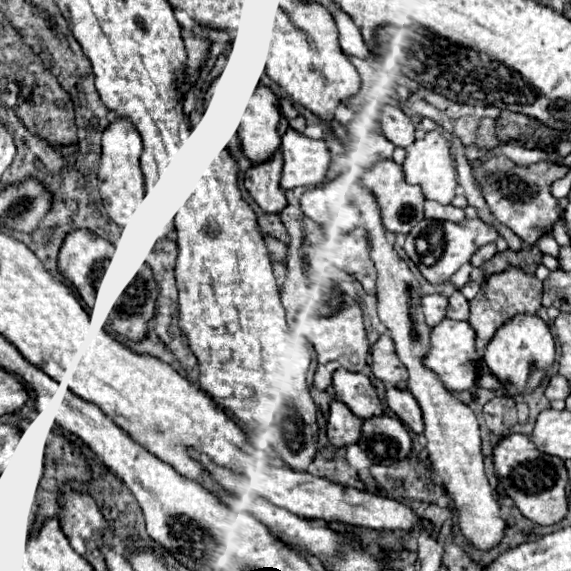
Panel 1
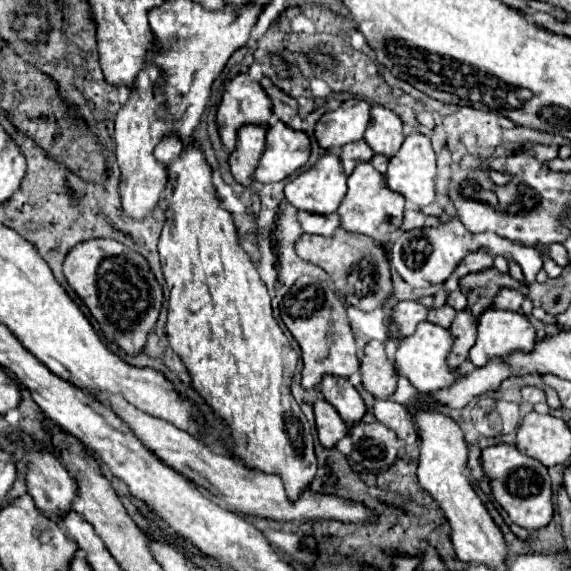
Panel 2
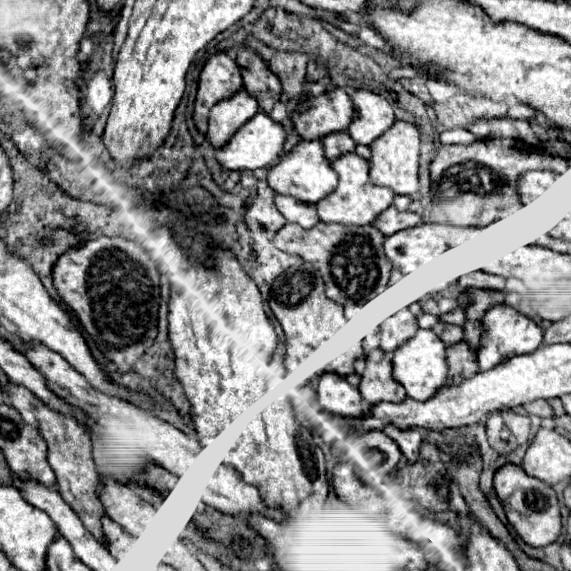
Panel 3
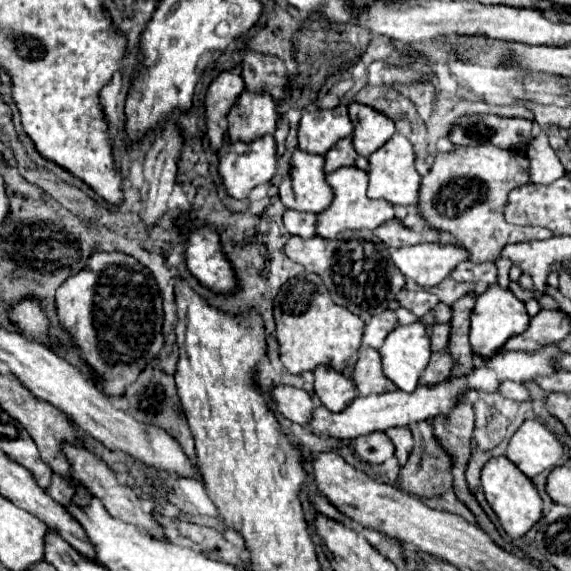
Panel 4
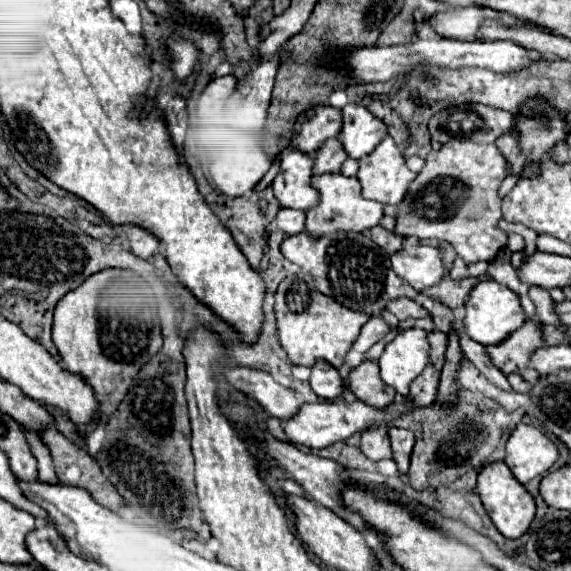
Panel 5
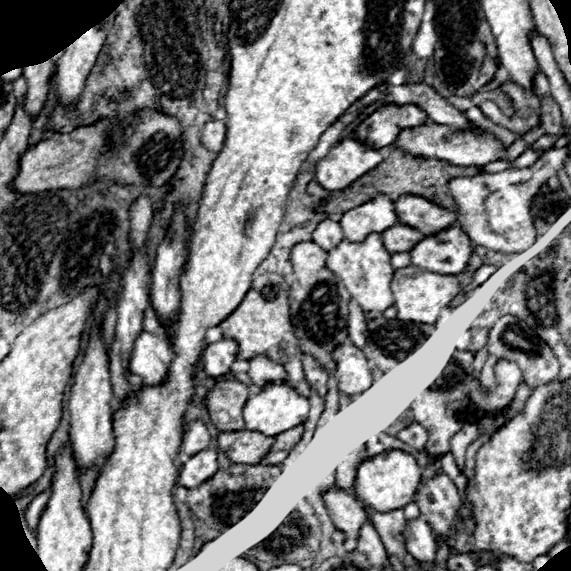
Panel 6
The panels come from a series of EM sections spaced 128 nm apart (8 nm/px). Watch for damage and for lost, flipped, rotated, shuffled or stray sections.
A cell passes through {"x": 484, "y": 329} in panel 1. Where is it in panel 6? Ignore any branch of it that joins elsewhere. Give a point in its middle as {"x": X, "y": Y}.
{"x": 239, "y": 447}

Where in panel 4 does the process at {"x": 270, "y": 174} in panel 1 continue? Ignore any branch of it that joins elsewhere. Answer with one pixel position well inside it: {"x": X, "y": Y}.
{"x": 255, "y": 115}

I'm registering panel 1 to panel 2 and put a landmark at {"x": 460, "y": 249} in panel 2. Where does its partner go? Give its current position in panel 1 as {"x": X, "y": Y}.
{"x": 468, "y": 245}

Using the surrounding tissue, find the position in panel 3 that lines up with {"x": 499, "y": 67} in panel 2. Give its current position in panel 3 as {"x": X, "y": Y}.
{"x": 489, "y": 56}

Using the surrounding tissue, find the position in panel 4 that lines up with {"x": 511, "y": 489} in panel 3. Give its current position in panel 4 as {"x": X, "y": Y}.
{"x": 499, "y": 475}

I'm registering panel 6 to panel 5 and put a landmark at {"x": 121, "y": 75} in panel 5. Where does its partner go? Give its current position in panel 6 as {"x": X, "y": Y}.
{"x": 371, "y": 29}

